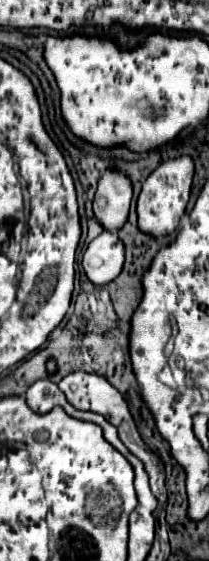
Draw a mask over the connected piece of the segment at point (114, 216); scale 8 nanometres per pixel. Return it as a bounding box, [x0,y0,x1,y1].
[94,170,132,232]

